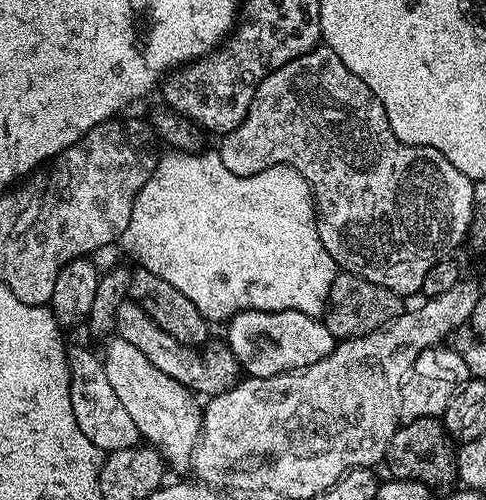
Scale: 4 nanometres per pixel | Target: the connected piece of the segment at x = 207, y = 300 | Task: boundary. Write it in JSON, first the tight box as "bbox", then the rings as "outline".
{"bbox":[119,150,338,322],"outline":[[[168,150],[165,153],[165,156],[163,153],[157,159],[154,174],[150,174],[150,178],[142,186],[141,192],[134,198],[130,222],[119,238],[119,247],[124,247],[137,260],[135,263],[139,267],[150,270],[150,274],[162,278],[165,282],[170,282],[170,286],[174,286],[174,290],[186,294],[186,298],[190,298],[190,302],[194,302],[194,306],[198,306],[198,310],[210,322],[216,322],[216,320],[227,322],[239,312],[249,312],[250,310],[259,312],[294,310],[307,316],[319,317],[328,306],[330,286],[334,282],[338,269],[334,258],[330,258],[326,246],[322,246],[322,238],[318,238],[316,206],[312,187],[306,182],[306,178],[302,178],[302,174],[298,174],[298,170],[294,170],[289,164],[275,164],[253,176],[239,176],[230,174],[230,170],[226,170],[226,166],[222,166],[219,155],[216,154],[212,154],[208,160],[208,168],[204,168],[203,162],[198,158],[199,155],[179,150]]]}

